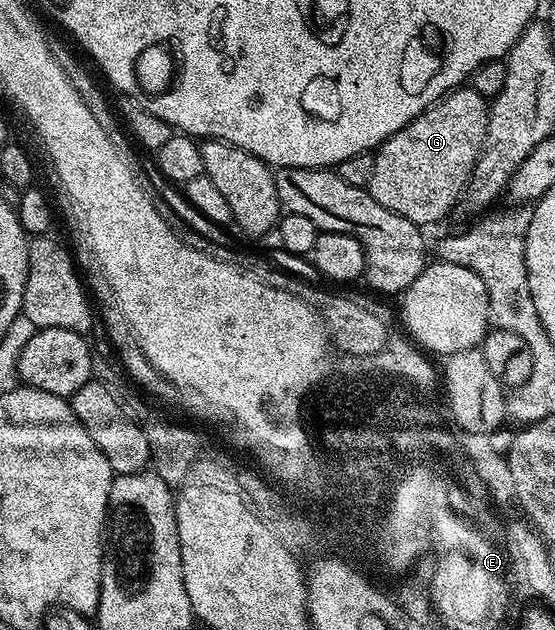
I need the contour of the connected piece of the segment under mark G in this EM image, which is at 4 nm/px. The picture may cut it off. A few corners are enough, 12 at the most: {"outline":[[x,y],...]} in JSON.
{"outline":[[458,87],[375,153],[369,194],[428,227],[460,202],[486,98]]}

